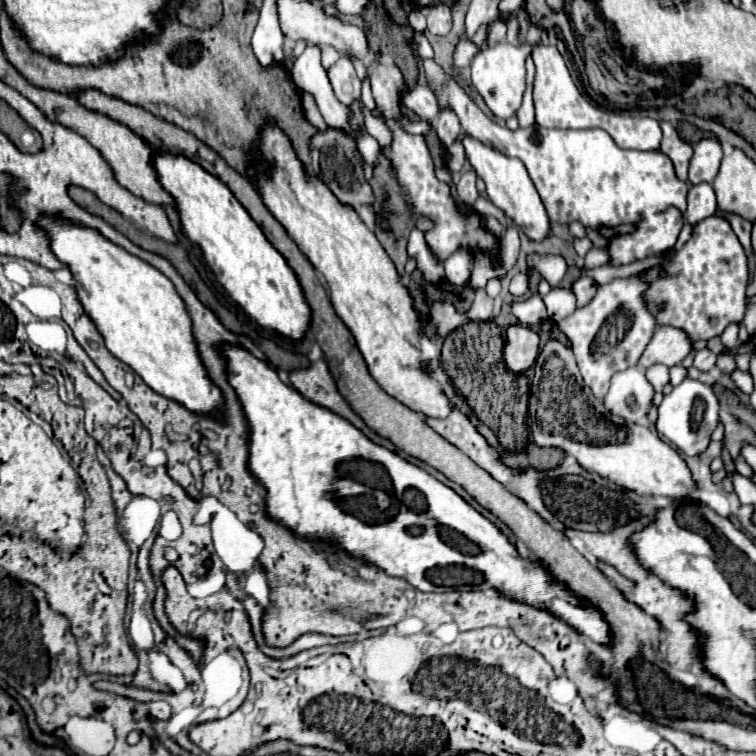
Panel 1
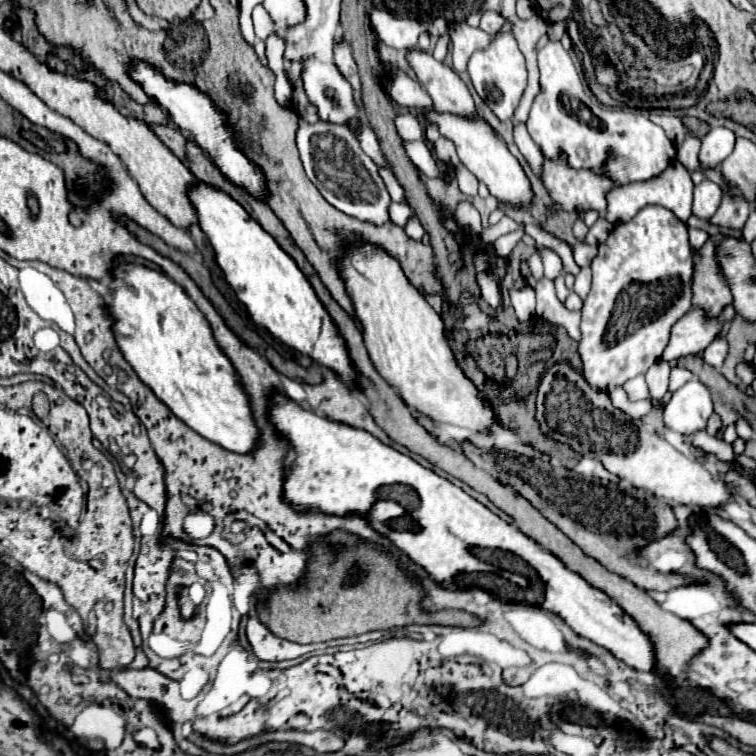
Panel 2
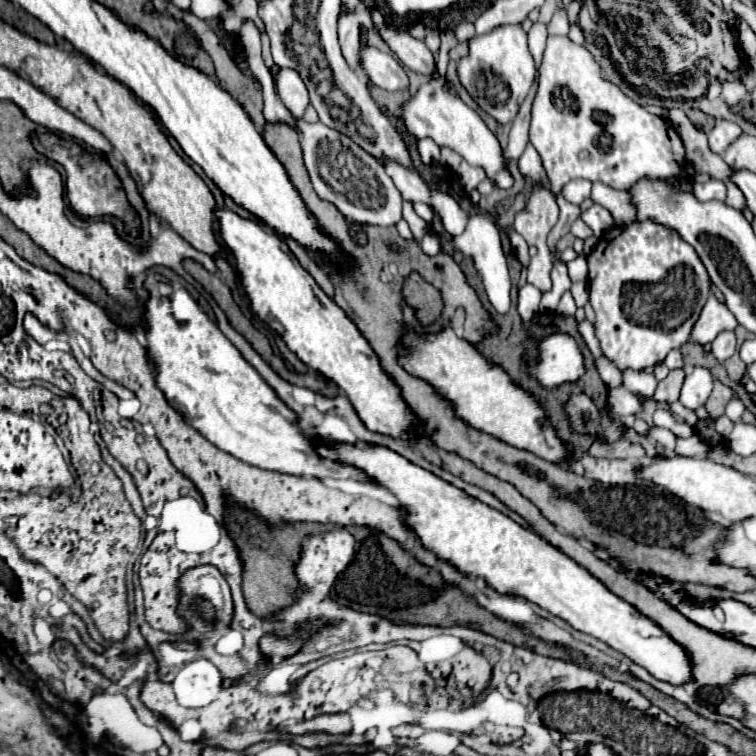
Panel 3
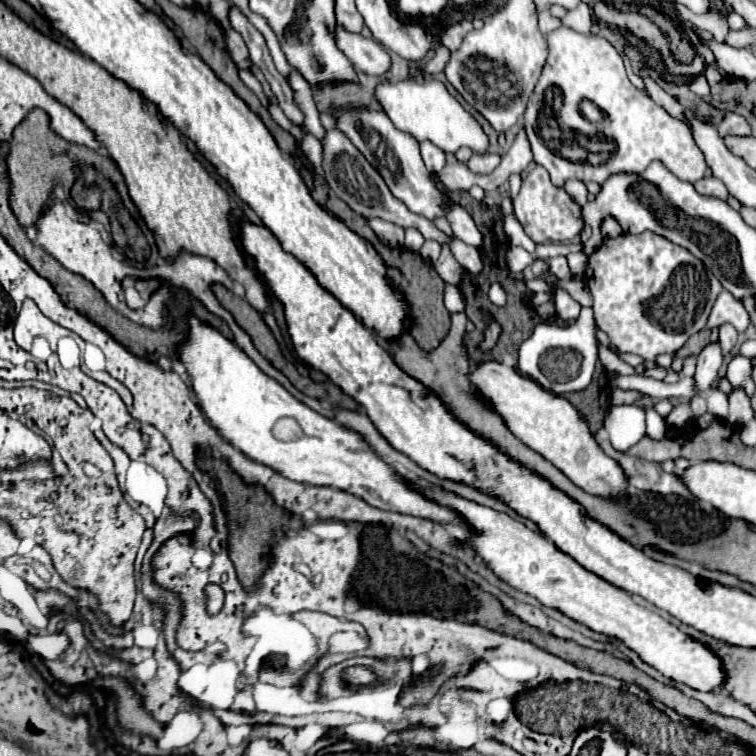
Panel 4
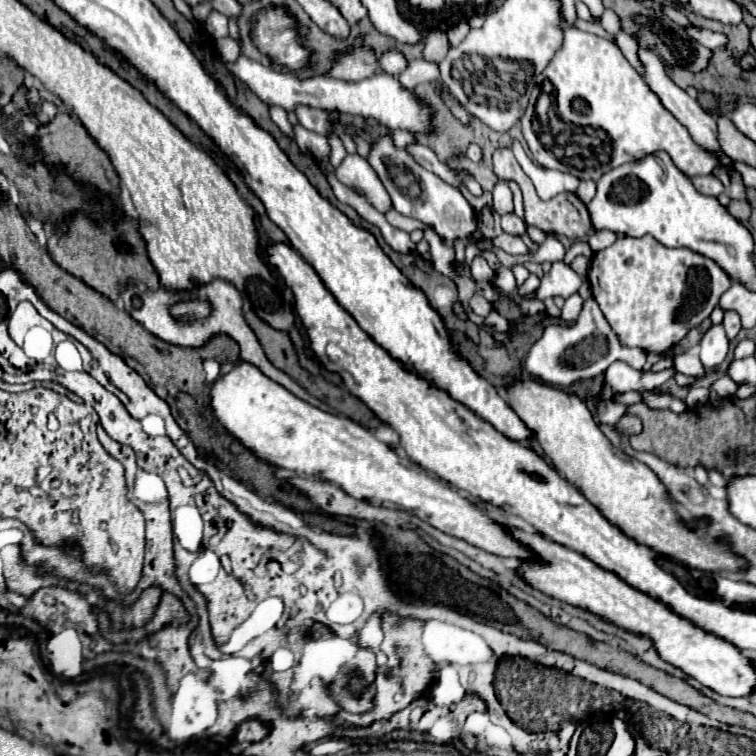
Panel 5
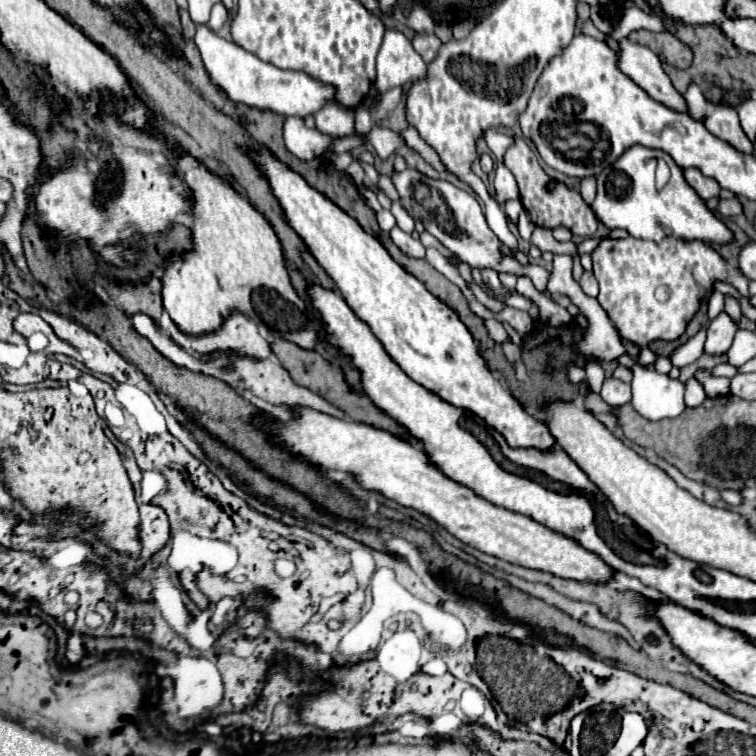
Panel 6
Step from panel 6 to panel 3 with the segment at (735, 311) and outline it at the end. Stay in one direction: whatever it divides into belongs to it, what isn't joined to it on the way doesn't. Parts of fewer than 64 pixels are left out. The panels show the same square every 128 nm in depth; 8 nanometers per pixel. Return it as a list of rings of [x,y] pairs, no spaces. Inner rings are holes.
[[[722,332],[714,342],[712,342],[712,354],[714,354],[714,358],[718,360],[718,362],[724,362],[724,360],[728,360],[732,354],[734,354],[734,350],[736,350],[736,336],[734,336],[734,332]]]

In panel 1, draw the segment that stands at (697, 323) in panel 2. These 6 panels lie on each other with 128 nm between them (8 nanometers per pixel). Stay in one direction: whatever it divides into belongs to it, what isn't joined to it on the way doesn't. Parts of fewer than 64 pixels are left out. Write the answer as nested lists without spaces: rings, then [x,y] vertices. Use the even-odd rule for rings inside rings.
[[[656,328],[638,364],[642,368],[650,368],[654,364],[664,364],[670,368],[680,364],[690,354],[690,350],[692,342],[678,328]]]

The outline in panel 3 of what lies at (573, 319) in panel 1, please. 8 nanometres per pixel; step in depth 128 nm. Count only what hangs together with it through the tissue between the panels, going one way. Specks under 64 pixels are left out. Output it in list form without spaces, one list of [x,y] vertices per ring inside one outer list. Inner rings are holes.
[[[652,220],[632,222],[628,226],[616,226],[606,232],[596,248],[588,254],[588,290],[590,304],[594,308],[594,334],[600,342],[600,352],[608,362],[612,362],[620,372],[630,370],[646,370],[660,362],[664,362],[666,354],[674,348],[680,348],[688,342],[688,332],[692,332],[692,324],[696,316],[700,316],[700,308],[710,296],[710,276],[698,258],[696,250],[680,238],[680,234],[668,226],[656,224]],[[680,270],[680,272],[676,272]],[[686,272],[686,274],[682,274]],[[662,282],[662,290],[624,290],[626,284],[658,284]],[[684,282],[684,290],[682,288]],[[672,286],[672,294],[666,294],[666,288]]]

